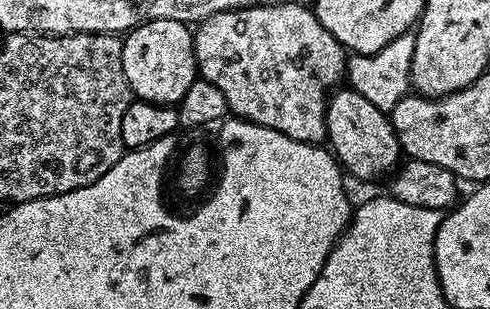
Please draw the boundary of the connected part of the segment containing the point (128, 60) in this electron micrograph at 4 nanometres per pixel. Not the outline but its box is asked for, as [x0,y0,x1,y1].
[121,19,199,104]

